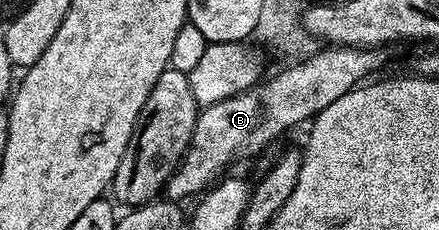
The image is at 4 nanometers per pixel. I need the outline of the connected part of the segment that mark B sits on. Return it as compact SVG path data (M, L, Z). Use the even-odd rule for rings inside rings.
M324 45L319 51L308 59L301 59L293 62L293 67L288 67L285 71L277 73L273 79L265 78L257 82L256 86L248 90L226 97L217 103L207 104L197 114L194 133L190 137L190 145L182 157L182 161L177 165L175 173L168 178L166 188L167 198L173 201L185 201L191 195L199 196L208 191L217 182L220 176L225 174L224 166L232 163L235 159L240 159L243 155L256 155L267 143L272 143L287 127L296 127L299 123L307 124L315 119L326 105L334 105L338 97L350 93L353 87L363 84L365 80L375 71L380 71L388 63L387 46L382 47L338 47L335 45Z

